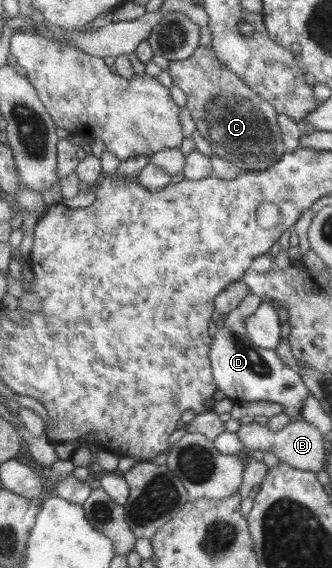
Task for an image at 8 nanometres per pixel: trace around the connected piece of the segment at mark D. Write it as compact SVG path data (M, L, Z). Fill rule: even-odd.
M250 292L237 309L225 315L210 345L210 367L218 391L233 401L271 401L283 406L291 422L303 420L302 408L309 396L301 375L284 365L274 350L260 348L246 334L246 317L256 312L262 299Z

